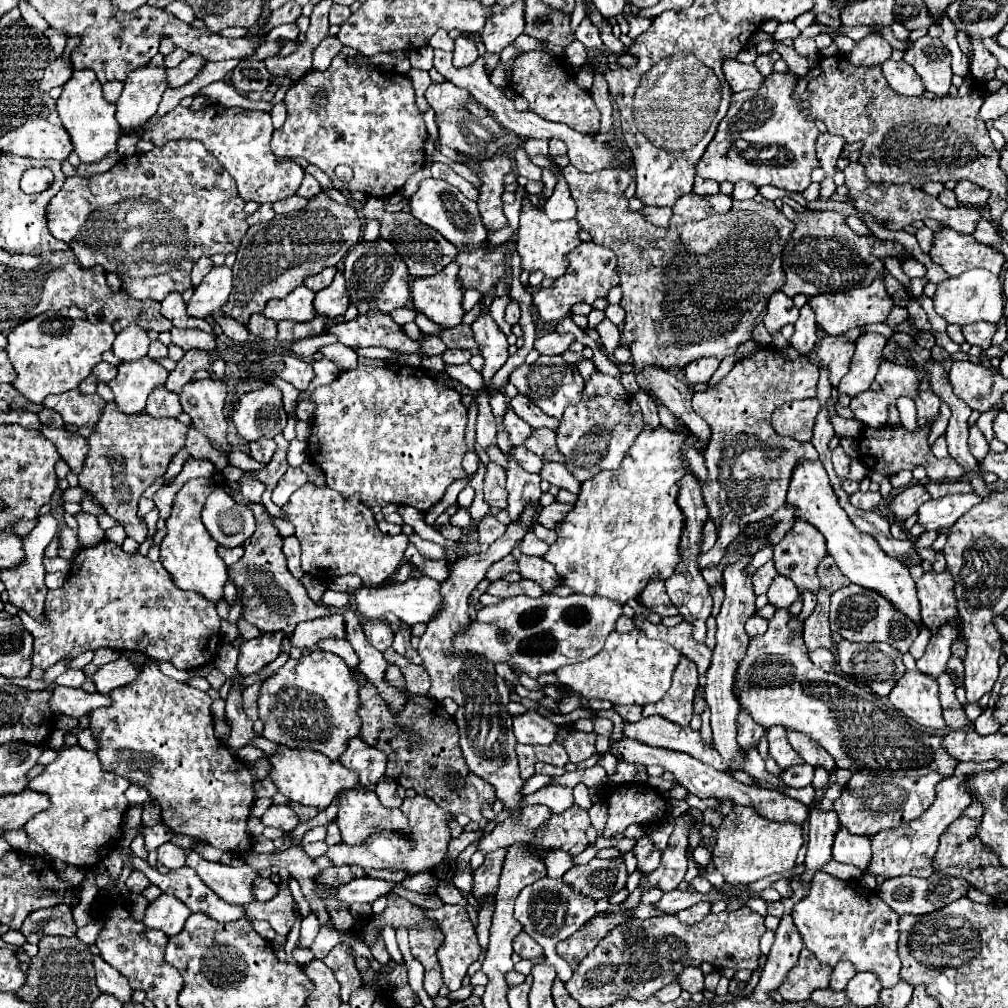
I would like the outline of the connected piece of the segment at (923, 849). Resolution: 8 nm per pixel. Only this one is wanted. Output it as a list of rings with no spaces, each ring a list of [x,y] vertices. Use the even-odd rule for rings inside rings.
[[[950,776],[944,778],[938,788],[936,788],[936,800],[934,804],[914,822],[904,824],[902,828],[892,828],[886,832],[878,832],[872,838],[872,860],[866,868],[868,874],[872,876],[884,876],[884,878],[896,878],[896,876],[918,876],[918,878],[928,878],[934,868],[932,868],[932,858],[938,848],[938,838],[940,834],[948,828],[948,824],[956,818],[960,818],[960,812],[972,804],[970,794],[964,792],[962,788],[964,776]]]

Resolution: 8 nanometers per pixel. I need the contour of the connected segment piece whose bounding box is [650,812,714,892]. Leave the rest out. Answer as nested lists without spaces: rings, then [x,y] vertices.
[[[684,812],[678,818],[674,818],[674,832],[670,836],[668,848],[662,852],[660,866],[650,874],[650,884],[658,884],[658,888],[662,888],[664,892],[678,888],[678,884],[684,880],[686,868],[688,868],[686,848],[688,848],[690,828],[698,828],[702,840],[714,834],[712,824],[704,824],[696,820],[690,812]]]

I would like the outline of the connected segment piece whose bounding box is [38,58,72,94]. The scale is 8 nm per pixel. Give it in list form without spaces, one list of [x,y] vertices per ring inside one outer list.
[[[58,58],[44,70],[42,80],[38,82],[38,90],[42,90],[42,94],[46,94],[54,86],[62,86],[70,76],[72,76],[72,64],[64,62],[64,58]]]

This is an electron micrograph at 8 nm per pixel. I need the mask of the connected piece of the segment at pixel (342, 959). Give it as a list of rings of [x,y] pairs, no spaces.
[[[338,944],[336,948],[330,950],[330,954],[324,958],[324,964],[334,970],[342,990],[340,990],[340,1000],[348,1002],[350,994],[362,986],[362,978],[358,978],[356,970],[356,960],[354,960],[354,950],[350,944]]]

